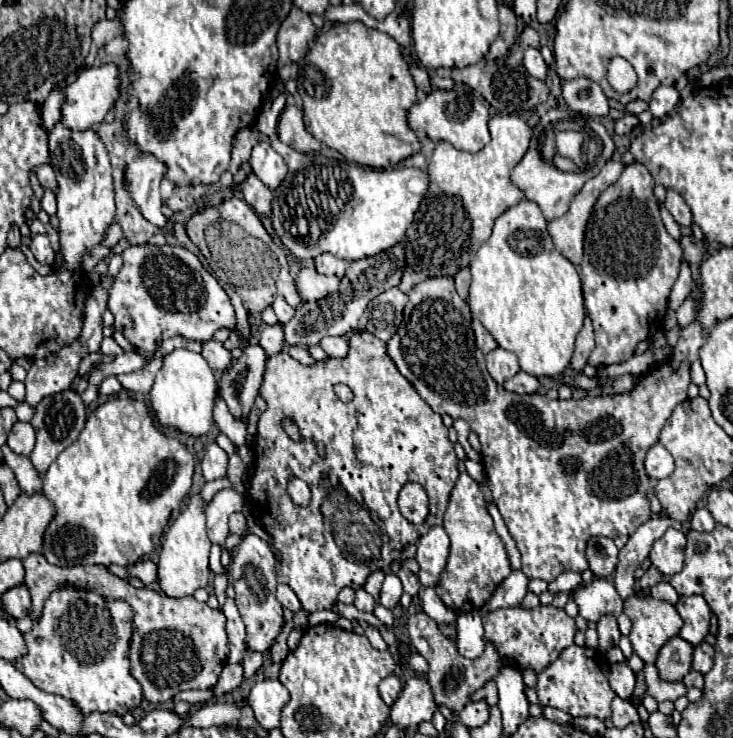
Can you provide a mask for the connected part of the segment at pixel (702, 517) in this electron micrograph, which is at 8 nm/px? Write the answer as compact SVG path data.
M696 509L690 517L690 525L692 525L694 531L712 531L716 521L712 519L708 509Z

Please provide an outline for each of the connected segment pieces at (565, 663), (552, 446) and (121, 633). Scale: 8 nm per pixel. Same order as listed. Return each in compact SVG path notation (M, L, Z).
M578 645L566 647L556 661L538 673L538 699L542 705L556 707L572 717L598 717L604 721L610 717L610 703L616 697L608 683L608 671L610 663L598 649Z
M434 277L434 279L426 279L422 283L418 283L412 291L410 291L410 301L404 307L404 321L400 325L400 329L396 331L396 335L386 343L388 347L388 355L392 357L392 361L396 363L398 371L414 385L414 389L420 393L420 397L438 413L444 415L448 413L450 417L460 417L464 421L468 421L470 429L480 437L482 443L482 467L490 479L490 489L492 489L492 499L498 505L498 511L508 527L508 533L512 535L512 539L516 541L520 553L522 553L522 573L530 579L544 579L544 581L554 581L562 571L586 571L588 569L588 561L584 559L584 547L588 543L590 537L618 537L618 535L632 535L632 531L636 531L636 527L640 527L642 523L646 523L648 519L656 517L650 511L650 501L648 501L648 491L650 491L650 479L644 471L644 455L648 451L648 447L658 443L658 435L660 429L664 427L664 423L668 421L672 409L682 403L688 395L688 385L692 383L690 377L690 365L698 359L698 349L704 345L706 341L706 333L702 333L700 323L694 319L690 325L680 327L680 337L674 347L674 353L668 361L652 367L648 373L644 373L638 381L638 385L624 395L606 395L606 397L584 397L584 399L548 399L546 395L540 393L532 393L532 395L518 395L518 393L498 393L498 383L490 377L488 369L486 369L486 361L484 355L476 349L474 343L474 331L472 331L472 319L470 319L470 307L464 299L460 299L460 295L454 289L454 279L452 277Z
M60 589L54 591L44 603L42 617L34 623L32 631L24 633L28 653L20 657L14 667L24 673L36 687L48 693L56 693L72 699L84 713L114 711L118 715L128 713L142 701L142 687L130 675L128 645L132 637L132 609L126 601L106 601L104 597L84 589Z

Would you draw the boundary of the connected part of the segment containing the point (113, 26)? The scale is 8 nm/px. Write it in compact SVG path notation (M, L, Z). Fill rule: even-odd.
M122 7L118 9L118 13L116 13L114 19L102 19L102 21L98 21L94 25L94 29L92 29L92 49L90 49L90 55L86 57L83 63L86 69L94 65L98 49L102 49L110 39L114 39L116 35L122 33L120 17L122 17Z

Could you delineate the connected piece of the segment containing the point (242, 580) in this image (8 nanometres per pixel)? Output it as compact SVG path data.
M256 535L242 537L240 545L236 547L236 555L232 559L232 579L236 589L236 607L240 611L240 617L246 625L246 647L250 651L268 651L276 637L282 631L284 615L282 605L276 599L276 571L274 571L274 553L268 547L268 543Z

